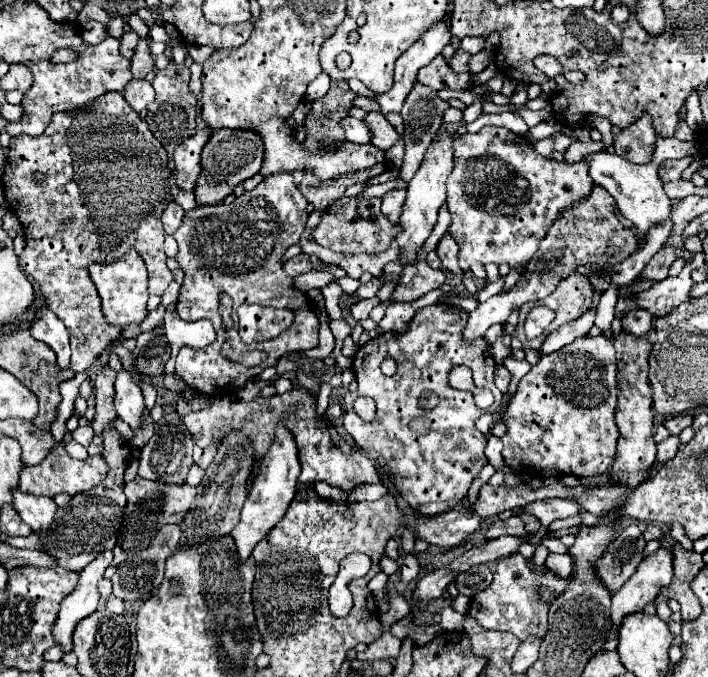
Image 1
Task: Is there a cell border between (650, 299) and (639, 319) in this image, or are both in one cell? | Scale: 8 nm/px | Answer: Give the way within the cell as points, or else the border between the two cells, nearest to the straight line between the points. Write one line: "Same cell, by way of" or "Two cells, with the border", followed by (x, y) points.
Two cells, with the border (621, 319), (623, 319), (630, 311), (634, 311), (634, 309), (637, 308), (645, 309), (652, 312), (654, 317)

